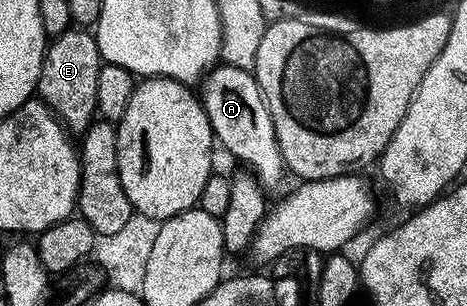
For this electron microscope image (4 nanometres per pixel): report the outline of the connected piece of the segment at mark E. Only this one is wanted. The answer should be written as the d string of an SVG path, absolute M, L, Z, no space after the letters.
M87 29L63 31L48 42L47 50L43 52L37 95L59 116L68 132L82 133L96 118L97 73L100 66L99 46L94 34Z

